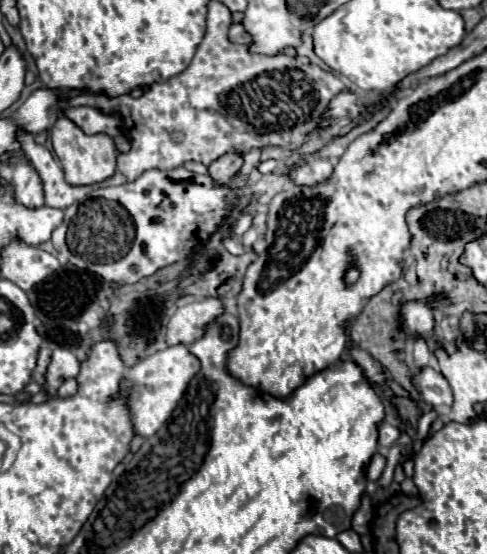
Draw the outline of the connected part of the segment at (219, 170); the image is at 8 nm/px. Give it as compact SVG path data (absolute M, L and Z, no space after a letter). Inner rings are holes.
M235 152L223 154L213 164L209 164L209 176L213 178L215 186L223 186L231 176L235 176L239 172L241 164L243 164L243 158L239 154L235 154Z

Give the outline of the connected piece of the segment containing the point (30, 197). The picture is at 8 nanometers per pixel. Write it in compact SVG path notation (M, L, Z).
M25 160L19 162L13 170L13 178L11 184L15 188L15 200L19 204L31 206L31 208L39 208L45 204L45 194L43 194L43 184L41 178L37 174L37 170Z

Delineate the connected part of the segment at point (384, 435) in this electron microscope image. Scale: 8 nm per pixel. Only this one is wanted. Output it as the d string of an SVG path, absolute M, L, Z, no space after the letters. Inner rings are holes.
M387 420L379 422L377 424L377 430L379 430L379 444L383 448L389 448L397 438L399 438L399 430L395 426L391 426Z

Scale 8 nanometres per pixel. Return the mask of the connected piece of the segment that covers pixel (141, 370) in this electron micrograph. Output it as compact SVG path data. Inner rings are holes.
M177 344L177 346L169 346L163 352L155 352L149 358L141 360L137 366L133 366L127 374L125 374L125 386L131 388L131 396L129 396L129 410L133 416L133 426L135 426L135 434L141 434L143 438L153 436L171 416L171 412L175 410L175 406L179 404L179 400L183 398L187 384L191 382L191 378L199 372L199 360L187 350L185 344Z

